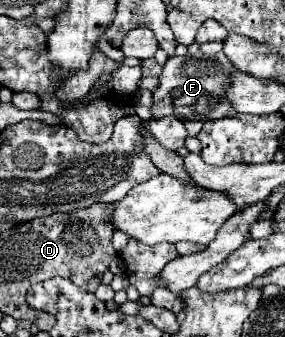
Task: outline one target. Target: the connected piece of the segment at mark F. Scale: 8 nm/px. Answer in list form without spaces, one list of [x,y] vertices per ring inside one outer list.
[[[216,53],[214,57],[194,59],[194,57],[170,57],[162,69],[158,89],[152,91],[152,117],[162,119],[168,115],[178,117],[190,137],[196,137],[202,125],[210,119],[226,117],[232,109],[232,103],[224,99],[224,75],[228,71],[236,71],[224,53]]]

